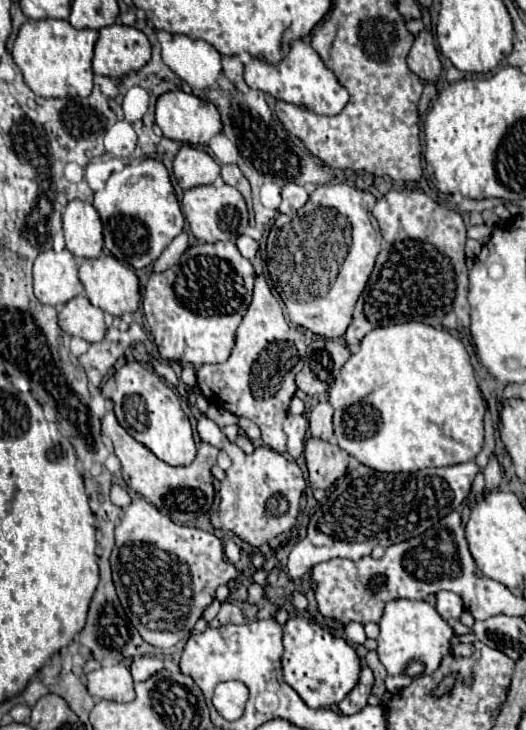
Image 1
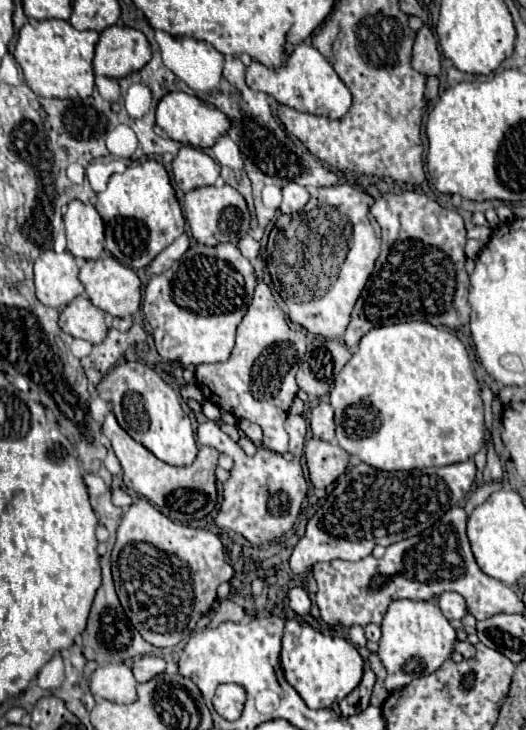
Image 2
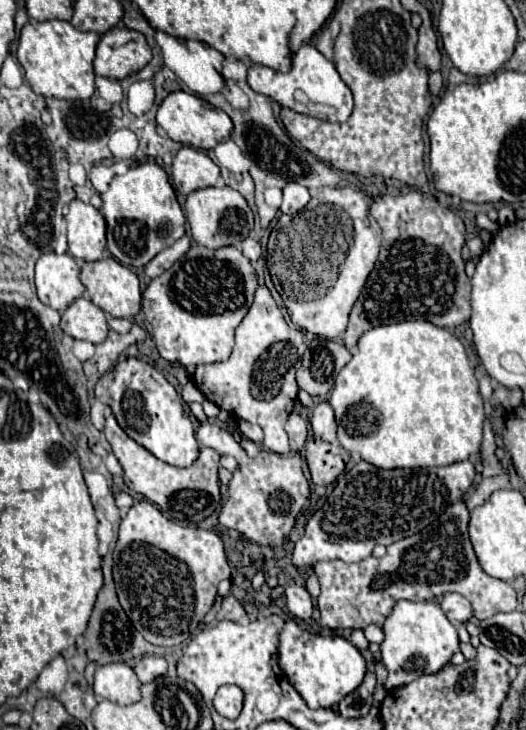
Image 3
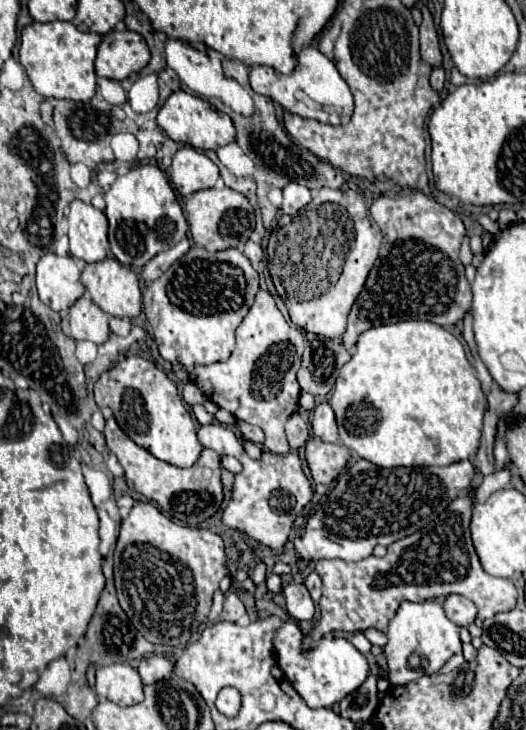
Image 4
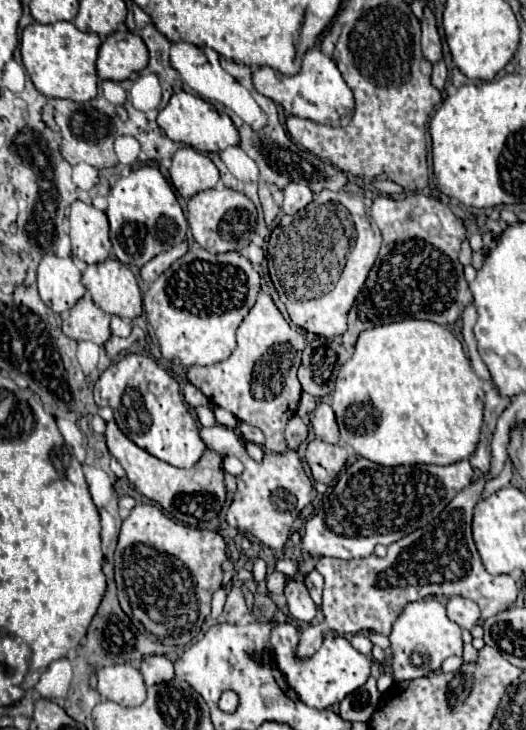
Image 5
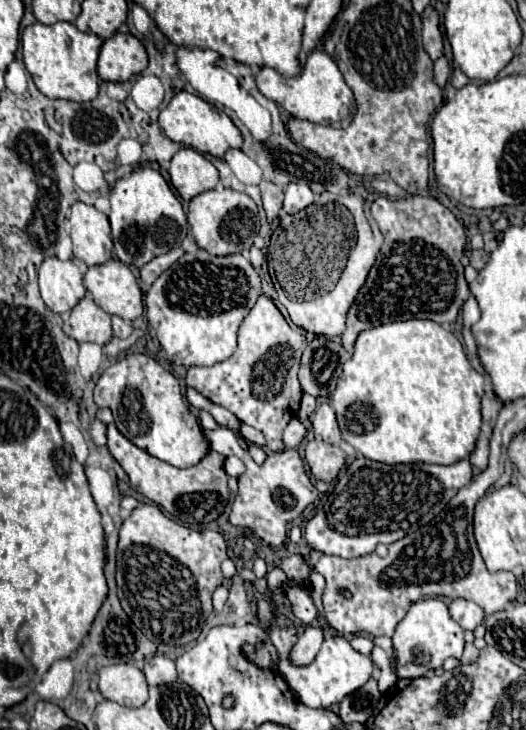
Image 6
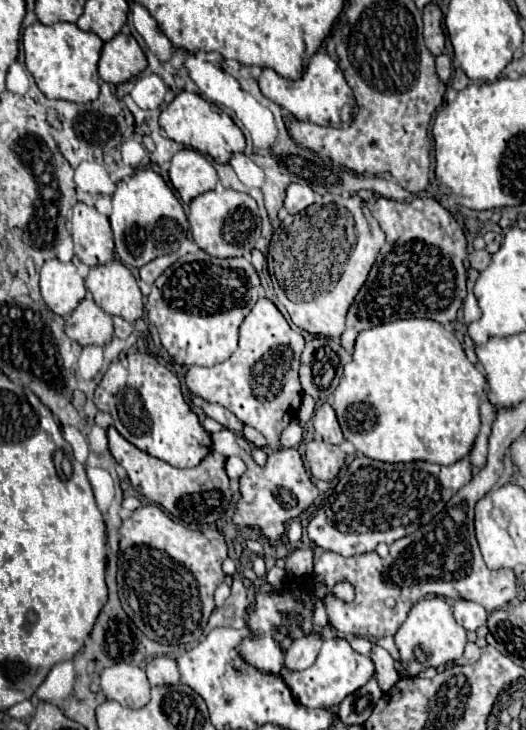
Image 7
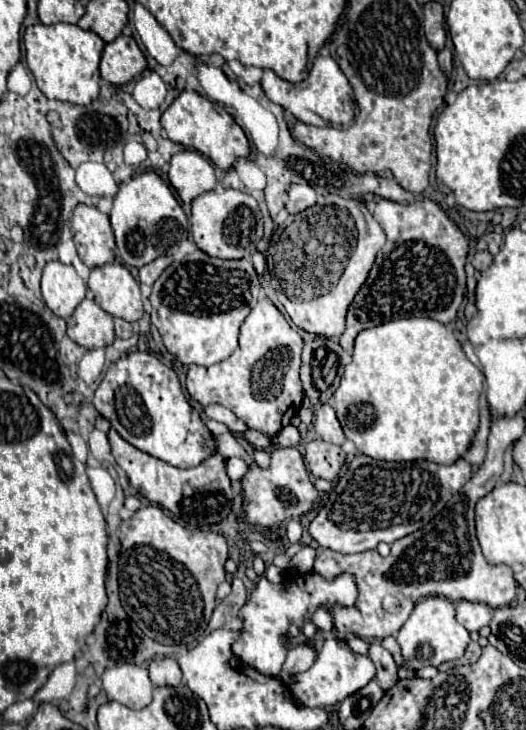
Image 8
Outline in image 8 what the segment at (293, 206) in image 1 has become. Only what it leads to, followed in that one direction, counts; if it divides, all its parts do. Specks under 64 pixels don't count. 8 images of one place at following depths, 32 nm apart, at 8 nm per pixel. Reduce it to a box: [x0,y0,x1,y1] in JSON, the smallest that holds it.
[286,184,316,214]

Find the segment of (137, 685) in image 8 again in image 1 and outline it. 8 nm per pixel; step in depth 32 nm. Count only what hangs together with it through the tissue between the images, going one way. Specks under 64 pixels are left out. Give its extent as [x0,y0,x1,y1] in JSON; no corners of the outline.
[86,664,132,702]

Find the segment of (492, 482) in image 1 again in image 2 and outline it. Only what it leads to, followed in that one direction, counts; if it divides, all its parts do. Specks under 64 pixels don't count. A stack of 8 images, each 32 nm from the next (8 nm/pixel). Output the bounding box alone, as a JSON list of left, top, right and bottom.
[484,436,504,482]

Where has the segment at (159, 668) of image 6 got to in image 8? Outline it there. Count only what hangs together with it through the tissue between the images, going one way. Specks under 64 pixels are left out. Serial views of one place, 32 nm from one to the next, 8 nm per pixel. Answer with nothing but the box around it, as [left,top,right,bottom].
[148,658,182,686]

